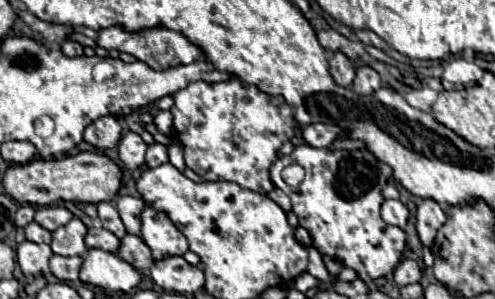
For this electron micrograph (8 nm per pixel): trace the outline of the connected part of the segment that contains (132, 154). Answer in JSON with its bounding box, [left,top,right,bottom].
[118,132,146,168]

